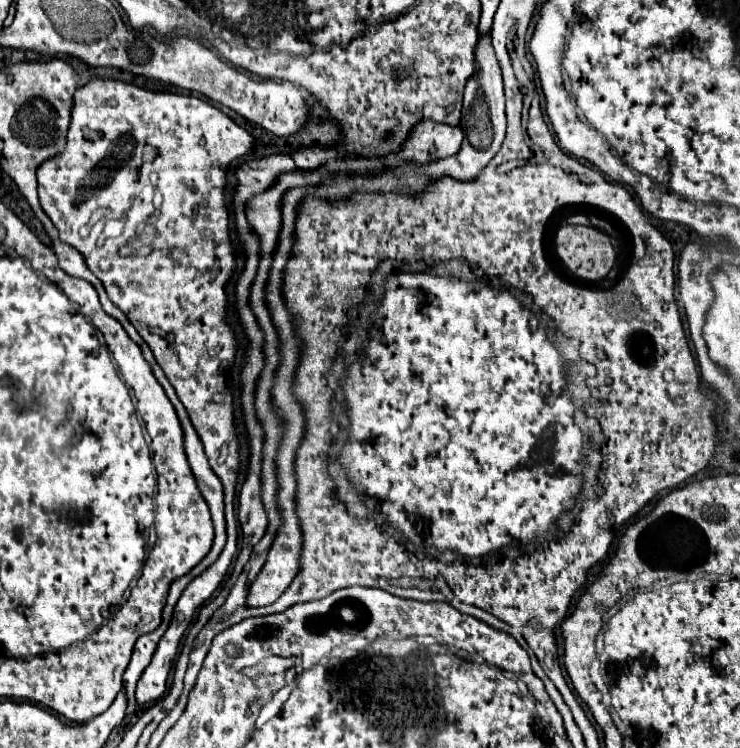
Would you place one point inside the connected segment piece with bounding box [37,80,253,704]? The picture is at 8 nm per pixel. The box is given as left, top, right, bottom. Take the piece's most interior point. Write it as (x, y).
(167, 271)

